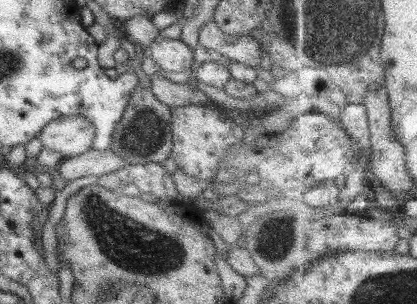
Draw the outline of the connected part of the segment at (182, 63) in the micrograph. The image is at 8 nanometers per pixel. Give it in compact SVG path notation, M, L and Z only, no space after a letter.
M158 36L148 46L144 55L150 56L160 66L160 70L182 72L190 70L194 60L194 50L182 39L172 39Z

